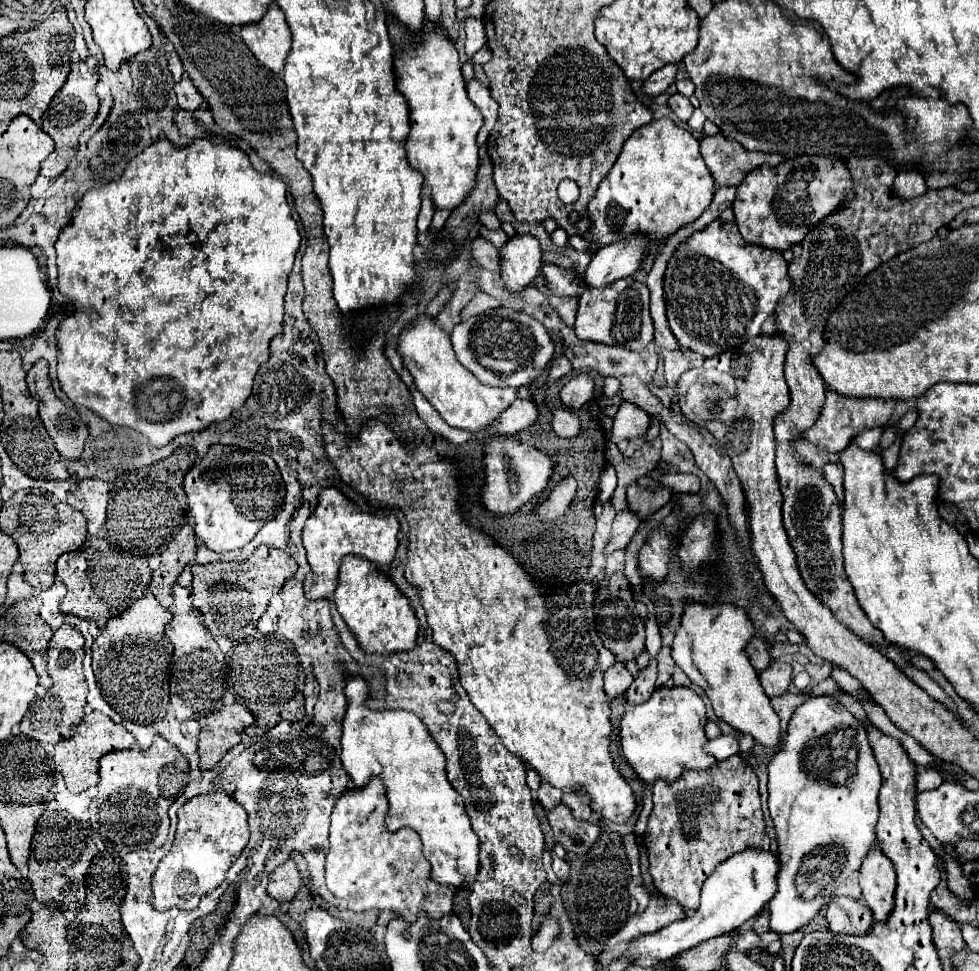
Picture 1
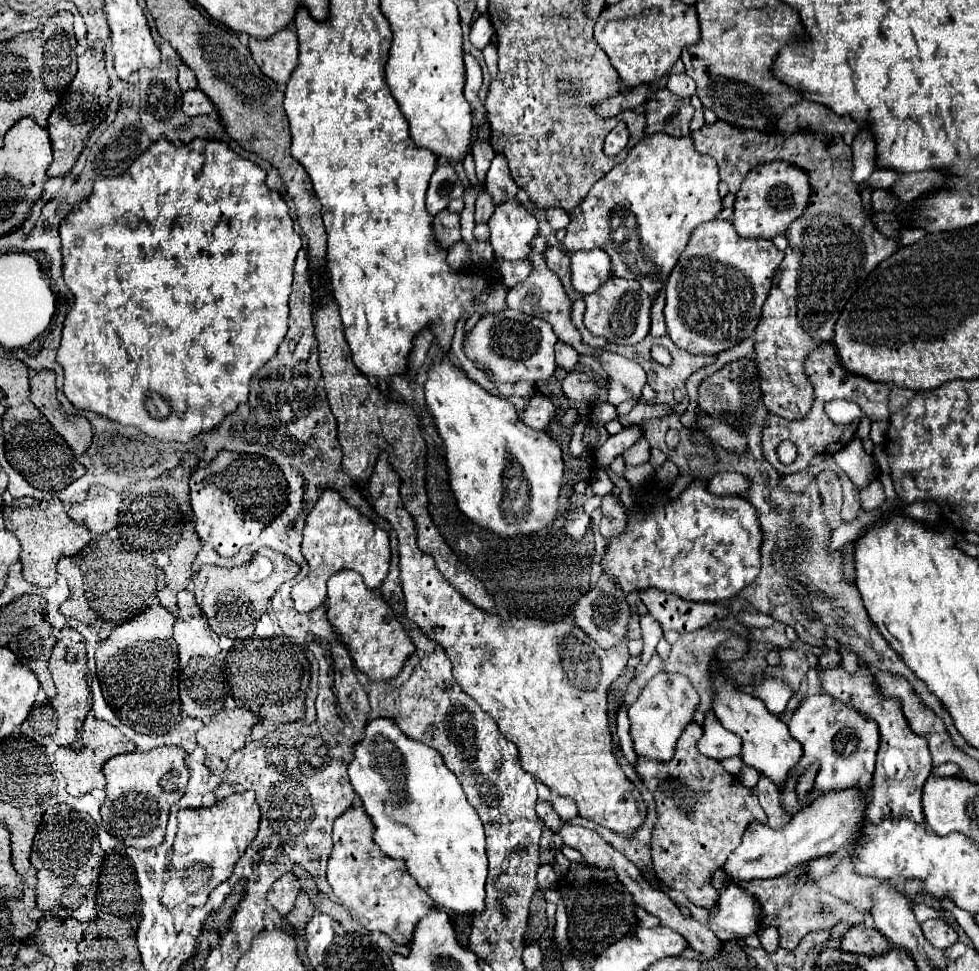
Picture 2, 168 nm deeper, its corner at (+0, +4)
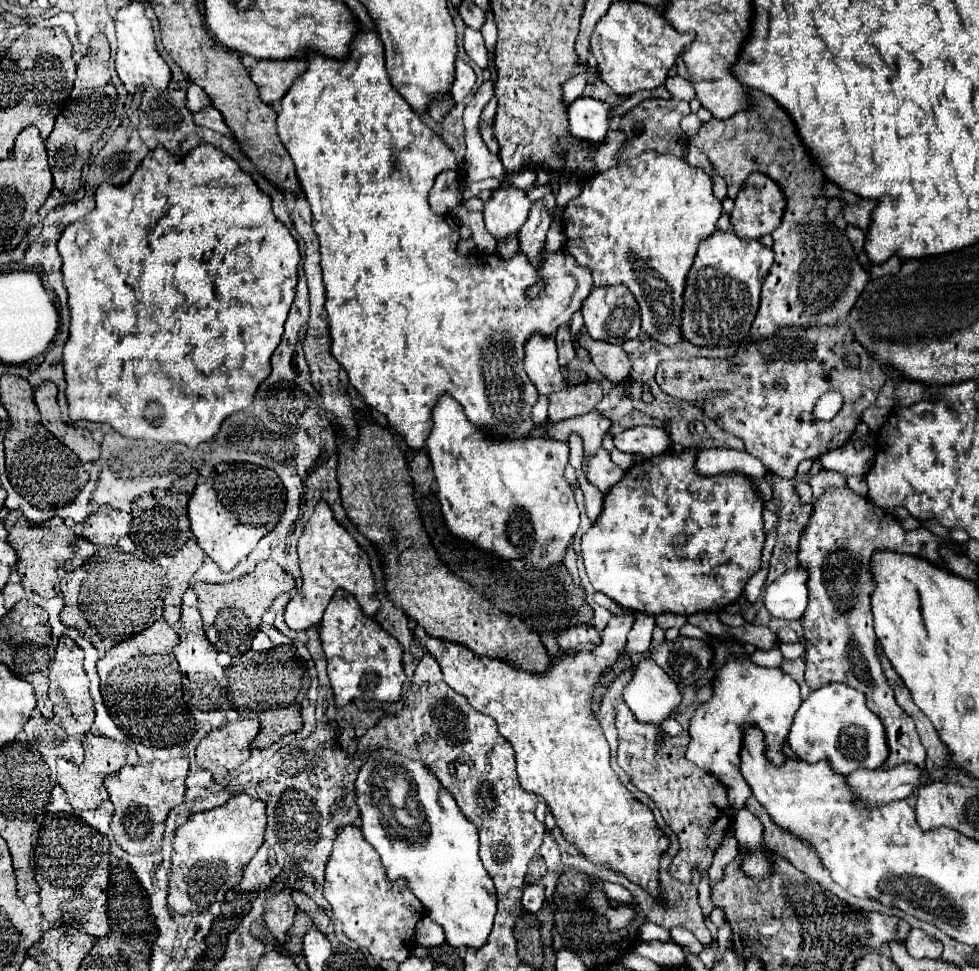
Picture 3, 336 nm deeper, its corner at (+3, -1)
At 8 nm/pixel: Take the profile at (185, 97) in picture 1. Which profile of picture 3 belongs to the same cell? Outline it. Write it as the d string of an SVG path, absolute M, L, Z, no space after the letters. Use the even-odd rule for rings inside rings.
M214 106L204 108L204 110L200 110L200 112L194 112L194 122L196 122L198 126L206 126L206 128L210 128L210 130L214 130L214 132L230 134L230 128L226 126L222 114L220 114Z

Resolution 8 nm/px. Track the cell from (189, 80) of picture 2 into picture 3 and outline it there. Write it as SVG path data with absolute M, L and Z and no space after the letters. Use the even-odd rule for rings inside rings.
M190 82L190 86L188 86L188 102L186 102L188 110L190 110L190 112L200 112L200 110L208 108L210 104L212 104L212 102L210 102L208 94L202 92L200 86L196 86L194 82Z

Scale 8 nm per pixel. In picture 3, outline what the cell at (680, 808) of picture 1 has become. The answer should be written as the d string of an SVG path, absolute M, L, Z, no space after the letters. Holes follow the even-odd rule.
M624 700L616 702L616 730L618 730L618 766L630 776L632 784L648 794L662 812L664 822L676 832L680 850L672 862L672 874L680 882L688 882L690 870L698 864L700 872L712 864L714 850L720 846L724 832L732 824L724 786L708 772L702 772L686 760L684 752L690 742L688 732L676 736L666 734L660 744L660 728L654 724L640 724Z

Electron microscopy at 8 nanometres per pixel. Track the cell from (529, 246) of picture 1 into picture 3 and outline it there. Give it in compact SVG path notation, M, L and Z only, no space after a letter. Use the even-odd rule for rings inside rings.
M502 186L492 192L484 206L484 222L492 236L504 238L508 234L518 234L528 218L532 202L524 190L514 186Z

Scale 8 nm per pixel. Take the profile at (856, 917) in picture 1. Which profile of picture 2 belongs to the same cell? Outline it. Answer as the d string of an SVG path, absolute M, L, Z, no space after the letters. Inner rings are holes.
M853 925L841 937L841 947L845 951L853 951L853 953L877 955L877 953L883 953L889 949L889 941L879 931L875 931L873 927Z

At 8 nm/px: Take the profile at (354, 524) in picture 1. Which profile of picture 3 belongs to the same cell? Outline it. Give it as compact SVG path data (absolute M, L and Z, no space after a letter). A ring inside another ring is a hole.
M320 500L316 504L316 510L312 512L310 520L304 526L304 532L298 542L298 560L302 570L302 588L300 594L292 598L284 610L284 620L292 630L308 630L312 626L318 626L336 590L350 592L358 600L364 616L368 618L376 616L380 602L376 598L368 556L356 544L356 540L346 532L346 528L334 520L326 500Z

